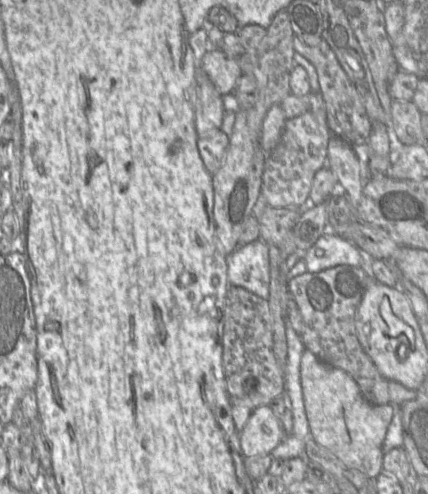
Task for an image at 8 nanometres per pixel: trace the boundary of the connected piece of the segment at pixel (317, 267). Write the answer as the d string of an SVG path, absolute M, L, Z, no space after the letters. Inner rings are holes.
M326 231L305 253L307 272L317 273L339 265L370 270L370 260L350 241Z

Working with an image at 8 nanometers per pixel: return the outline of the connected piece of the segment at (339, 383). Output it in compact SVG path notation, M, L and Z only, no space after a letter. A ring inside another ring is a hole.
M307 349L301 358L300 377L310 437L349 468L376 478L383 470L382 446L398 408L393 404L370 403L347 372L321 361Z

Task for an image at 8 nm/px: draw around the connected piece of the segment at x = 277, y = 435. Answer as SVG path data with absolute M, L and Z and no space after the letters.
M268 405L253 409L240 434L245 458L269 455L282 441L282 424Z

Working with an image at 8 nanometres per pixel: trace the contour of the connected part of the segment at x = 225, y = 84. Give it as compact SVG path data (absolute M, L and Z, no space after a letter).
M209 48L200 67L222 95L233 93L237 79L242 76L237 58L230 58L217 48Z

